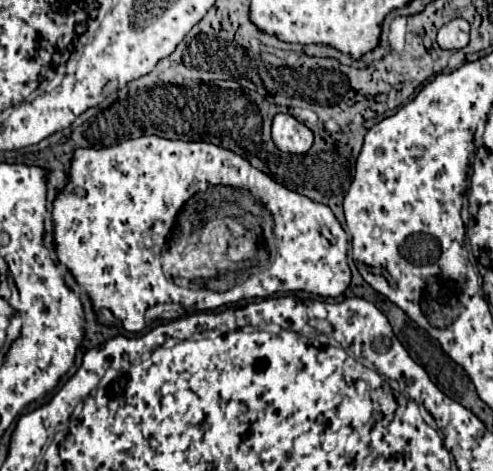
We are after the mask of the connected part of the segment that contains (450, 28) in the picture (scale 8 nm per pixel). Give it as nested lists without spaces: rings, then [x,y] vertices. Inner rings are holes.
[[[453,19],[451,23],[443,25],[437,33],[437,43],[441,49],[457,51],[467,47],[469,43],[469,23],[465,19]]]

